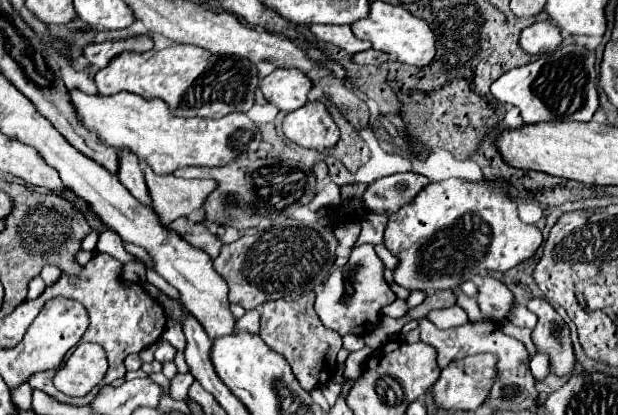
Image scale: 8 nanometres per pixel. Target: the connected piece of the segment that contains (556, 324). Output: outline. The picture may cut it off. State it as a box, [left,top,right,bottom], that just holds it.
[525,298,575,376]

